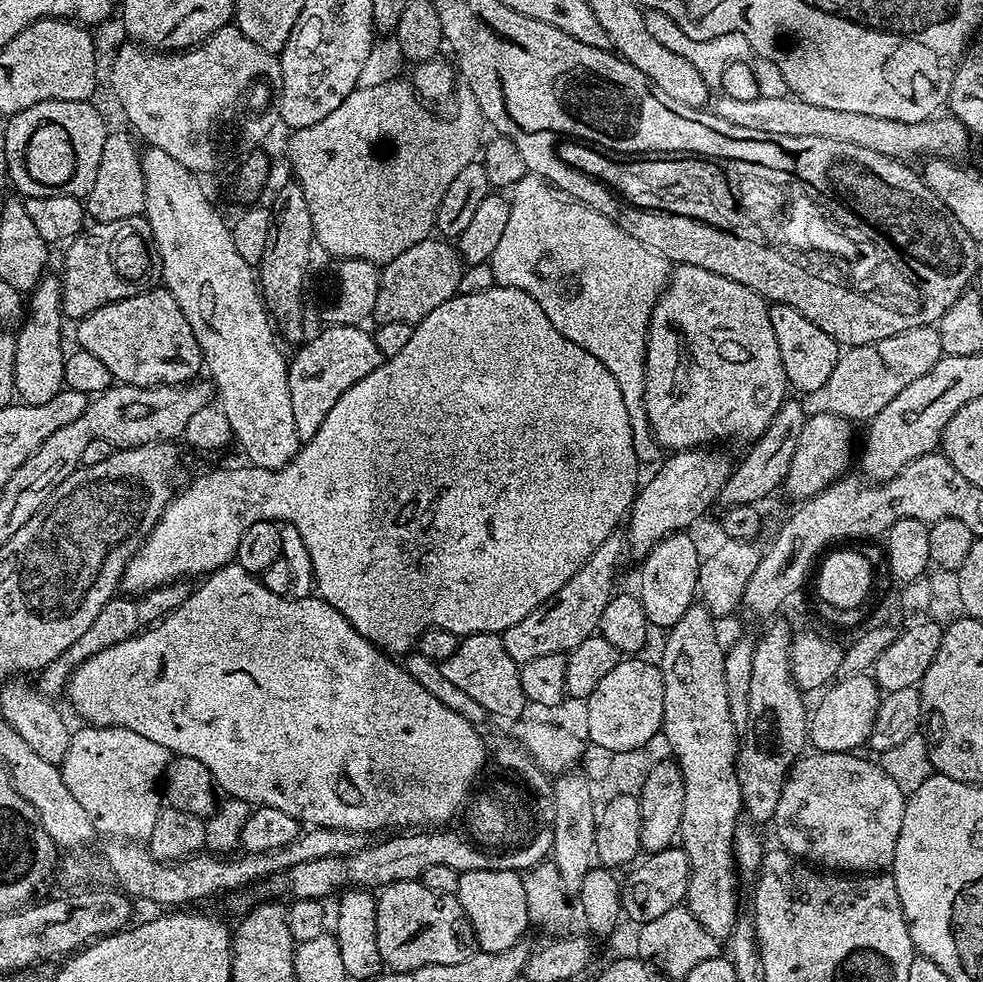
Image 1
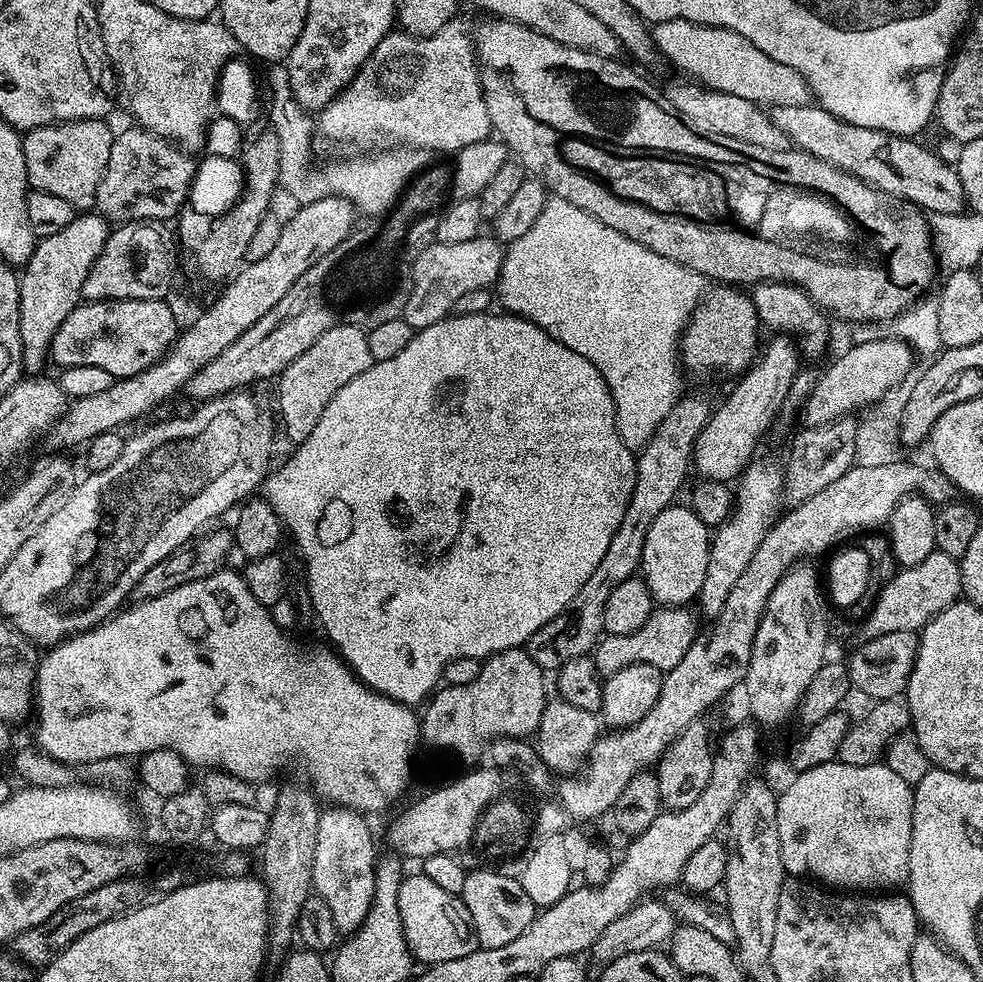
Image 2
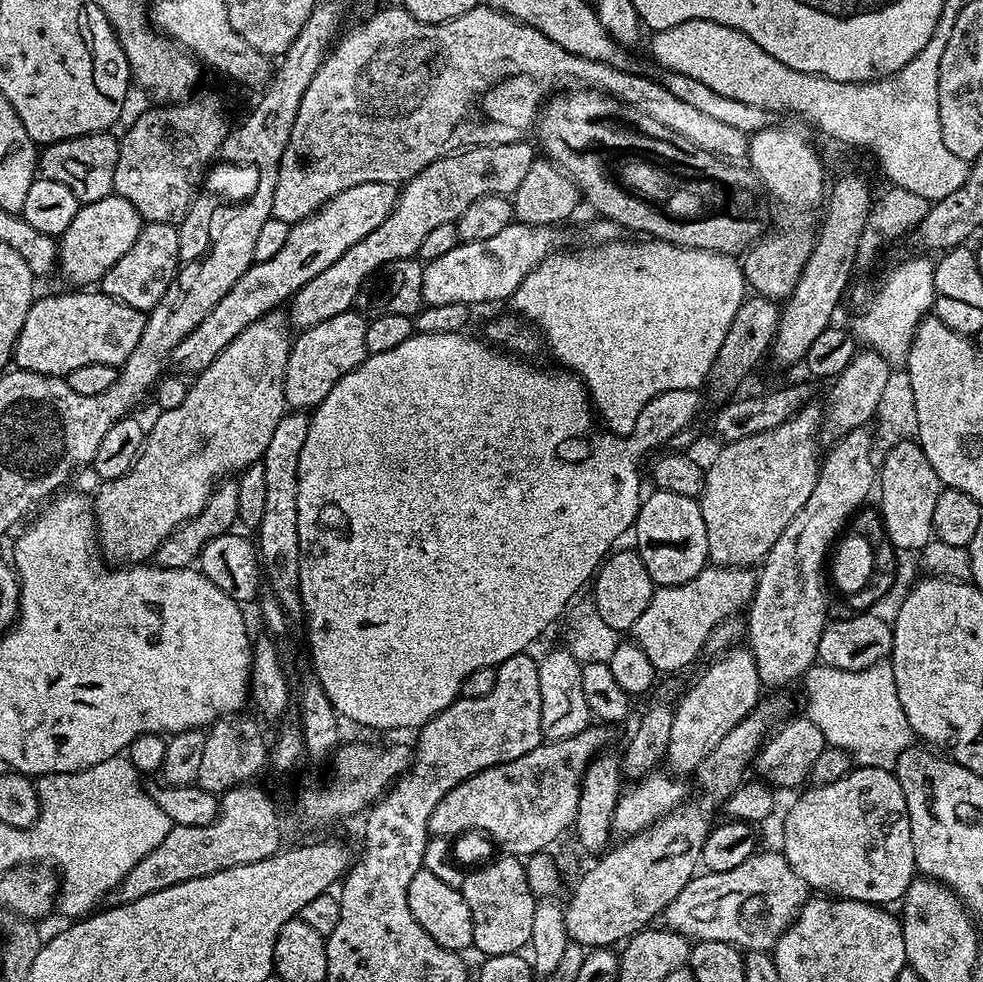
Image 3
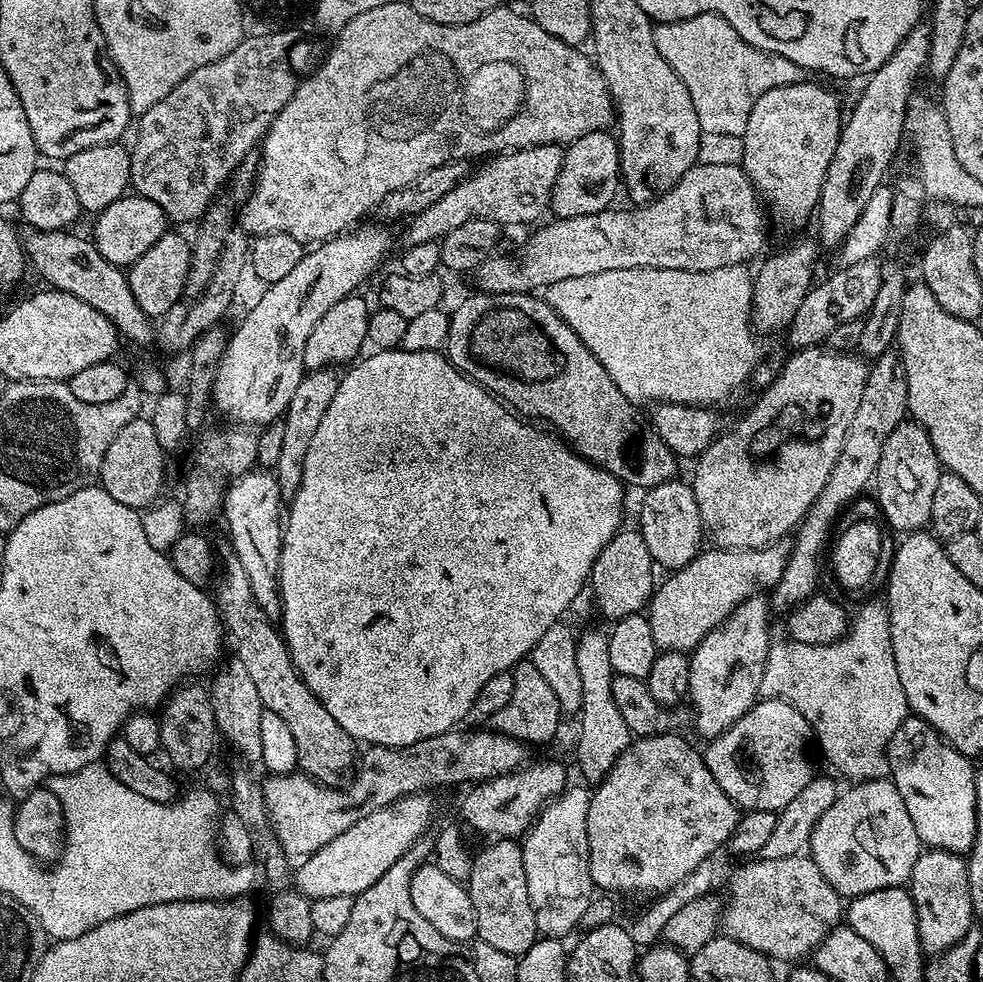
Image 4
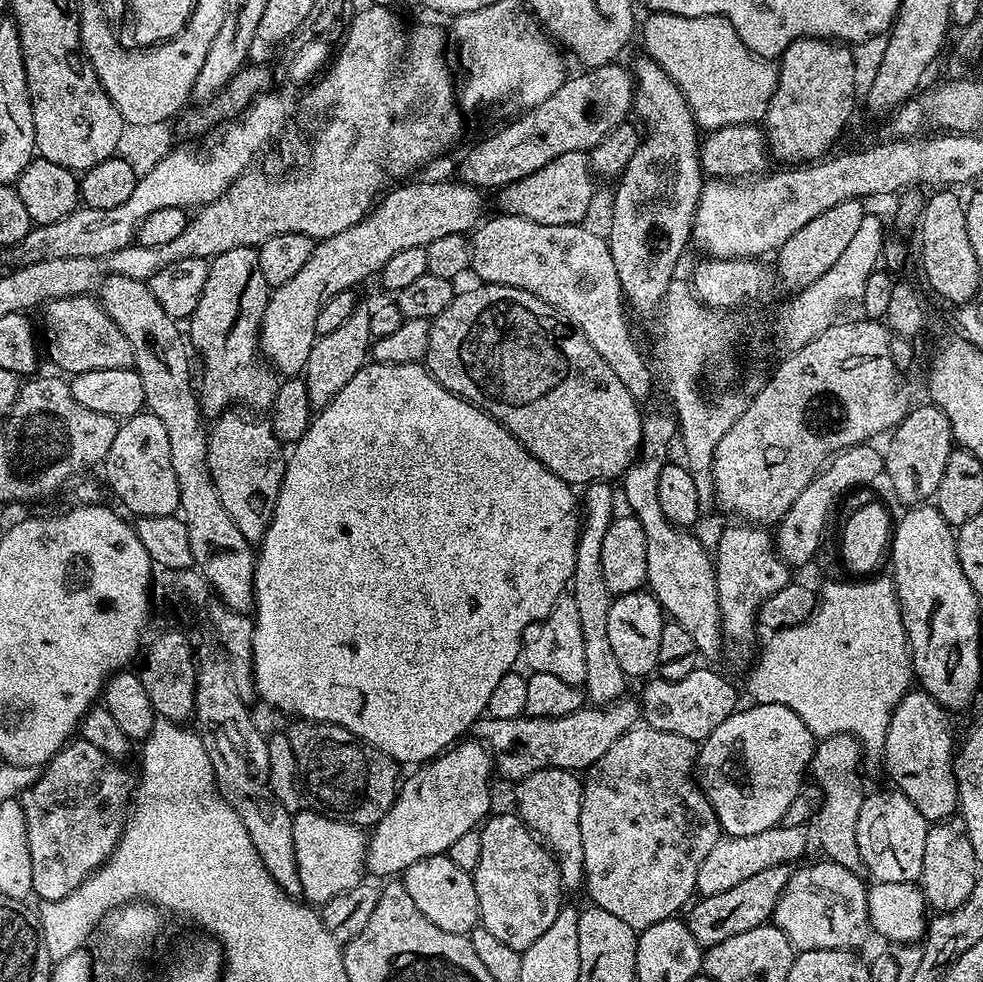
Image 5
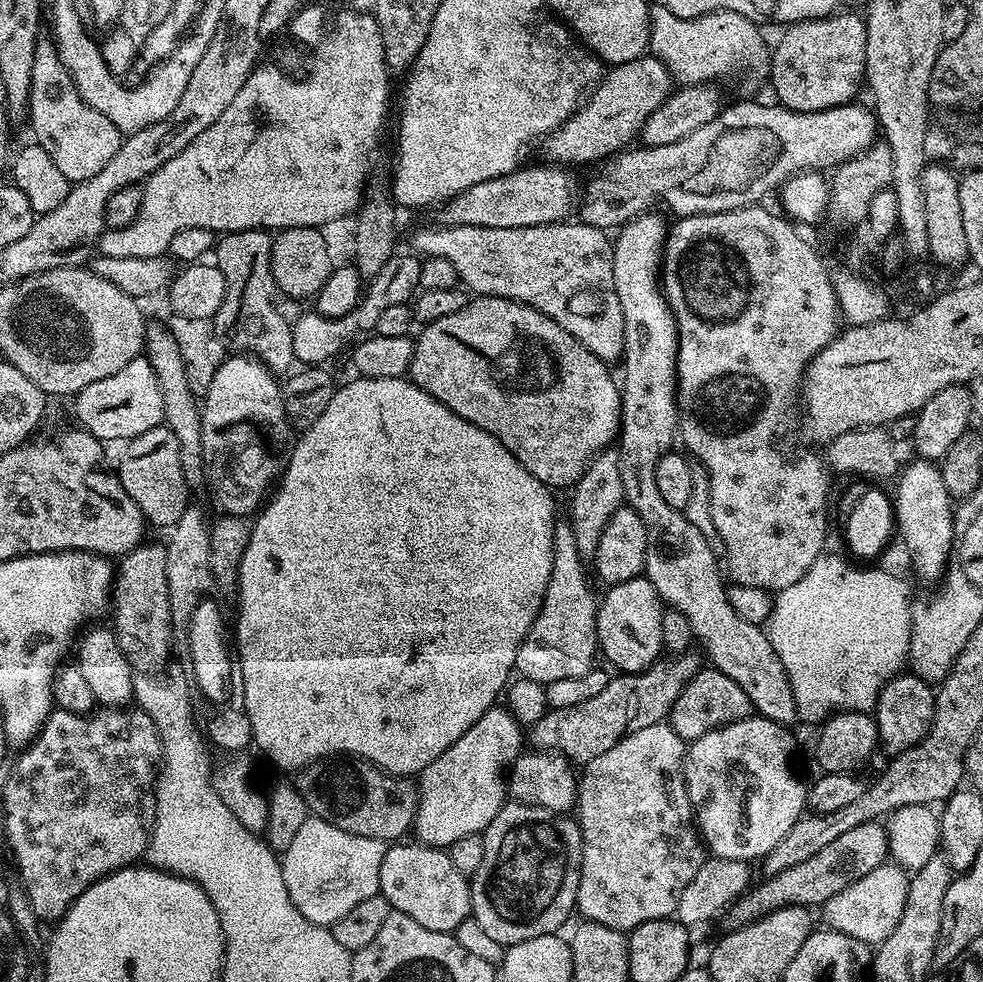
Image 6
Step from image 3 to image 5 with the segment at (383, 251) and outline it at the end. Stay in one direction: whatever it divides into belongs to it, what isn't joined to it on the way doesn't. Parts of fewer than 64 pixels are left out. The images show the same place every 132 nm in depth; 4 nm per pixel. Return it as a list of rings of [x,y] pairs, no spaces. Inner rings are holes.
[[[571,152],[546,162],[542,170],[526,174],[518,182],[508,184],[495,193],[496,204],[506,216],[521,216],[530,222],[546,226],[566,226],[587,221],[592,199],[596,196],[597,177],[594,175],[588,152]]]

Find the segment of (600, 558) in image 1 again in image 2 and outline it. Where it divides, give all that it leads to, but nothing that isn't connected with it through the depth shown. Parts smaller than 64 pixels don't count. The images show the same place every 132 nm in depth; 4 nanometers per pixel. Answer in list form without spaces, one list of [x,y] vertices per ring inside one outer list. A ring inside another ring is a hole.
[[[681,395],[676,404],[662,418],[662,422],[654,430],[654,434],[639,449],[634,460],[634,490],[630,494],[630,506],[626,506],[626,514],[622,514],[622,522],[618,522],[618,530],[614,530],[614,538],[610,538],[610,547],[602,554],[602,562],[598,562],[598,570],[586,578],[586,586],[578,590],[578,594],[570,602],[568,609],[558,614],[546,626],[538,629],[526,645],[526,651],[538,666],[545,670],[559,670],[568,659],[589,655],[595,649],[596,641],[604,632],[604,611],[610,594],[621,582],[640,572],[642,562],[642,546],[646,546],[646,533],[650,531],[650,522],[662,510],[673,507],[676,495],[685,487],[684,479],[688,476],[688,468],[693,467],[692,455],[696,449],[698,436],[712,417],[713,401],[704,396]]]

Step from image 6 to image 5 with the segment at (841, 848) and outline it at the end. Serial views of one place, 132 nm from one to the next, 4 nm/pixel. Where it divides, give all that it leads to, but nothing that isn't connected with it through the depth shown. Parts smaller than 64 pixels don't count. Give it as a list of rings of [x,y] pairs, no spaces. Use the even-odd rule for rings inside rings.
[[[787,864],[770,866],[770,870],[762,870],[746,878],[746,882],[738,882],[734,890],[722,890],[722,894],[700,896],[691,905],[692,913],[686,916],[686,923],[701,949],[714,946],[734,934],[742,934],[742,930],[754,930],[769,923],[772,911],[776,908],[782,890],[786,890],[786,882],[792,877],[792,873],[793,869]]]

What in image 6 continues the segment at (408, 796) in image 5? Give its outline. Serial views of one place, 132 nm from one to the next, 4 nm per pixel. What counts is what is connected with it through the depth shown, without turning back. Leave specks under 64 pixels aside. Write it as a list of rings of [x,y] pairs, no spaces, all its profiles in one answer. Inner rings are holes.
[[[493,706],[490,710],[486,710],[486,714],[482,714],[482,718],[478,718],[478,722],[474,722],[474,726],[470,726],[470,730],[466,730],[466,734],[462,734],[462,738],[458,738],[458,742],[454,742],[442,754],[438,754],[438,758],[434,758],[434,762],[430,762],[430,766],[426,766],[423,772],[418,776],[418,799],[416,802],[416,822],[414,825],[414,836],[419,843],[429,844],[432,848],[442,848],[447,850],[454,842],[458,842],[458,838],[466,838],[466,834],[481,834],[484,829],[490,826],[490,822],[494,822],[494,818],[498,814],[498,810],[506,803],[506,770],[512,767],[512,763],[522,751],[522,745],[525,743],[526,736],[522,733],[522,725],[512,716],[512,713],[504,706]]]

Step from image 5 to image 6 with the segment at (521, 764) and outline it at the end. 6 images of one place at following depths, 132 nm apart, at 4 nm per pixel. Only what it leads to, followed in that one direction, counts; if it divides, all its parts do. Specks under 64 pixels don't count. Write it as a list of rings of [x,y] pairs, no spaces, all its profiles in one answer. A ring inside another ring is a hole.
[[[689,650],[672,654],[667,657],[669,660],[656,660],[641,672],[613,675],[595,698],[578,702],[578,706],[548,708],[544,716],[530,725],[531,747],[545,752],[560,752],[577,765],[583,766],[589,760],[598,758],[598,754],[610,750],[614,742],[629,736],[634,730],[665,723],[678,694],[682,694],[682,690],[702,667],[701,657],[696,657],[694,653]]]

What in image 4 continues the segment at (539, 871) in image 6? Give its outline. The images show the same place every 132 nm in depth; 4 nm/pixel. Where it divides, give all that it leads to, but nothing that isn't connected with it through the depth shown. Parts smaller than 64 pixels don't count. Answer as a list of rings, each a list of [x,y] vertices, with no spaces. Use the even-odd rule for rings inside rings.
[[[500,838],[489,844],[492,844],[489,848],[475,853],[470,878],[466,882],[470,902],[474,902],[476,935],[490,946],[495,946],[497,950],[520,958],[538,939],[534,906],[530,902],[530,890],[526,884],[526,866],[522,862],[522,847],[512,838]]]

